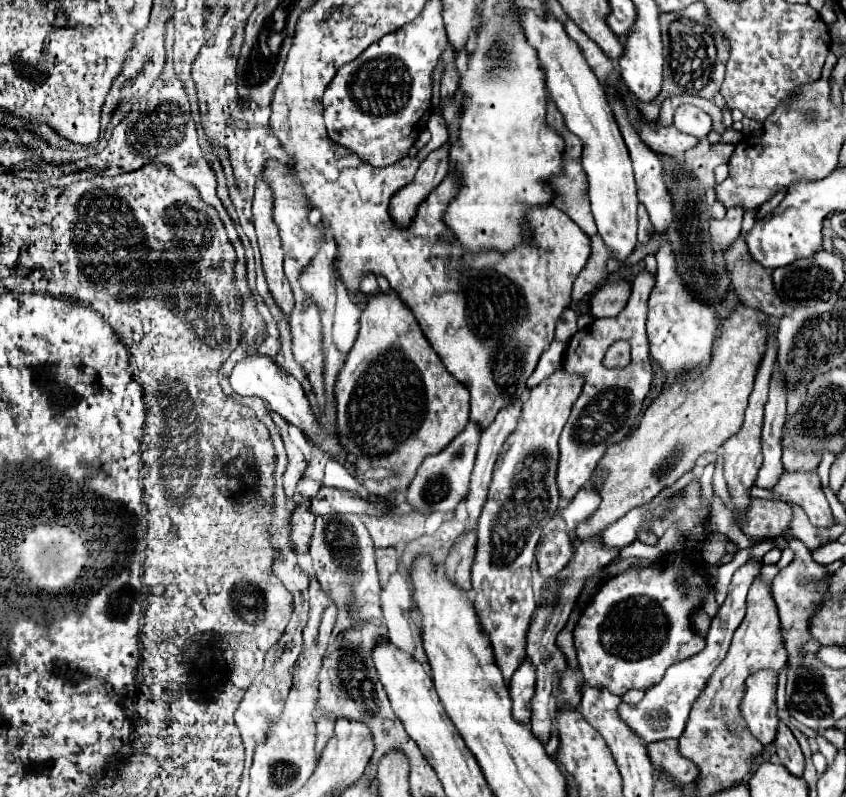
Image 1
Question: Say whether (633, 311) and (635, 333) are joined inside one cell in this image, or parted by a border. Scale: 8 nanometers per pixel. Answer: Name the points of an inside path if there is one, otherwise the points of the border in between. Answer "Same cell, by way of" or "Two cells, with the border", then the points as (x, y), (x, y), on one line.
Same cell, by way of (641, 320)

